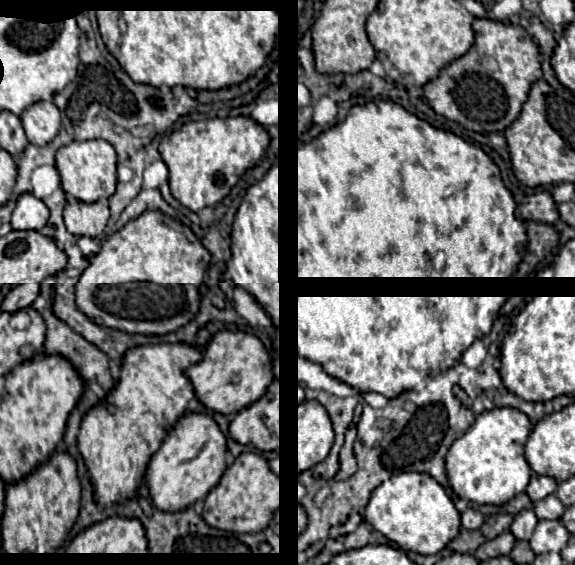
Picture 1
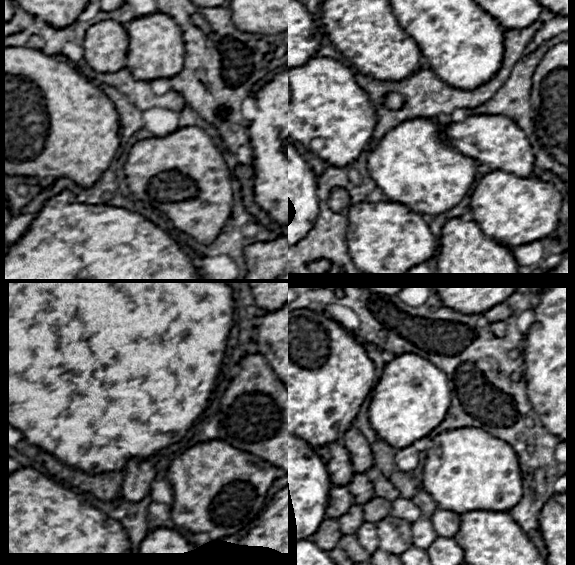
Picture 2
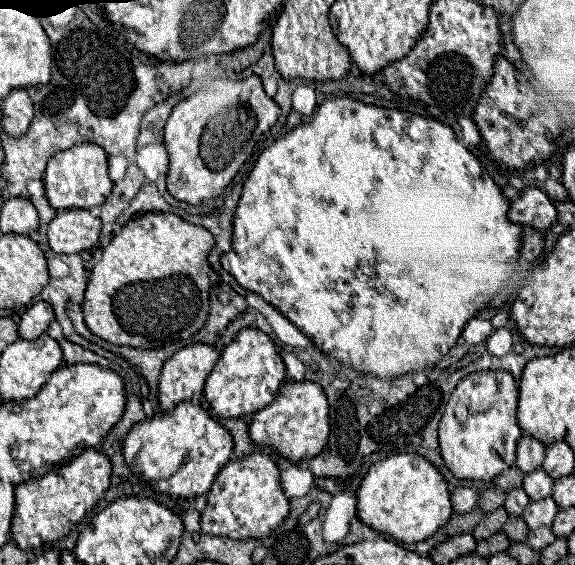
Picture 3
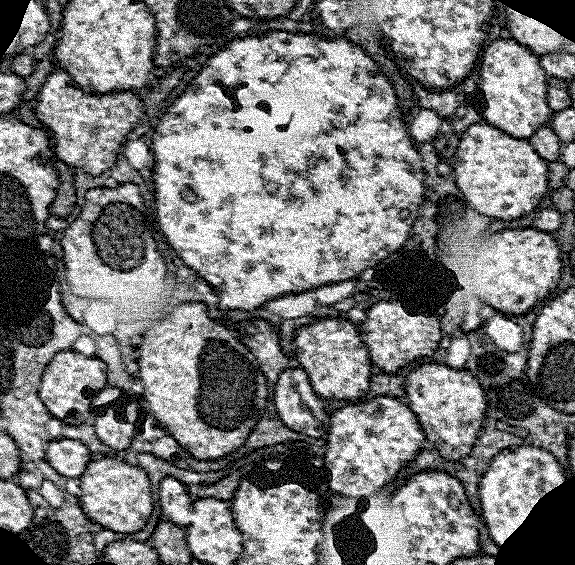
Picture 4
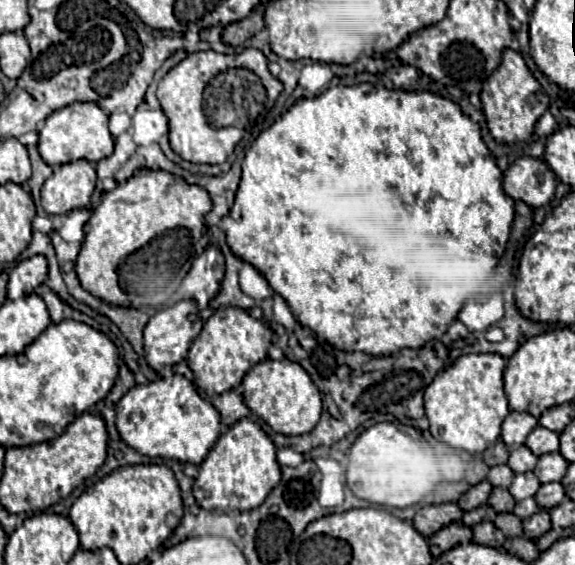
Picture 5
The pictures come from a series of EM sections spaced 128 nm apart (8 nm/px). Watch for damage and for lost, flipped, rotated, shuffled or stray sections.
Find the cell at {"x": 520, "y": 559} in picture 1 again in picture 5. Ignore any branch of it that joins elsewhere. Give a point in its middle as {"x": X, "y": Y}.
{"x": 500, "y": 498}

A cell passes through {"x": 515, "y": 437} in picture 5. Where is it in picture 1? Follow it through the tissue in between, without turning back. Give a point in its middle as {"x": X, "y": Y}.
{"x": 541, "y": 486}

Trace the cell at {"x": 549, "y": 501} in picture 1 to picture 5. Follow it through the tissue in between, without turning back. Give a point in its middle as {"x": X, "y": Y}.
{"x": 522, "y": 460}

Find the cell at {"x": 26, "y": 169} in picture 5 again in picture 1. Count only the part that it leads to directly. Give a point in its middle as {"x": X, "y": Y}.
{"x": 31, "y": 214}

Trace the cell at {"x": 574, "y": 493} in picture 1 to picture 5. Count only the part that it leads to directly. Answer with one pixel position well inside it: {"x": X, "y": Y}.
{"x": 540, "y": 442}

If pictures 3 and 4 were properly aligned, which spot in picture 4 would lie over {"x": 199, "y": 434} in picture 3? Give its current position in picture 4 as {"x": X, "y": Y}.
{"x": 370, "y": 425}

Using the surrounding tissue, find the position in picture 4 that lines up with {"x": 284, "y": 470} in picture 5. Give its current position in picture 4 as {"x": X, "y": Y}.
{"x": 465, "y": 363}

